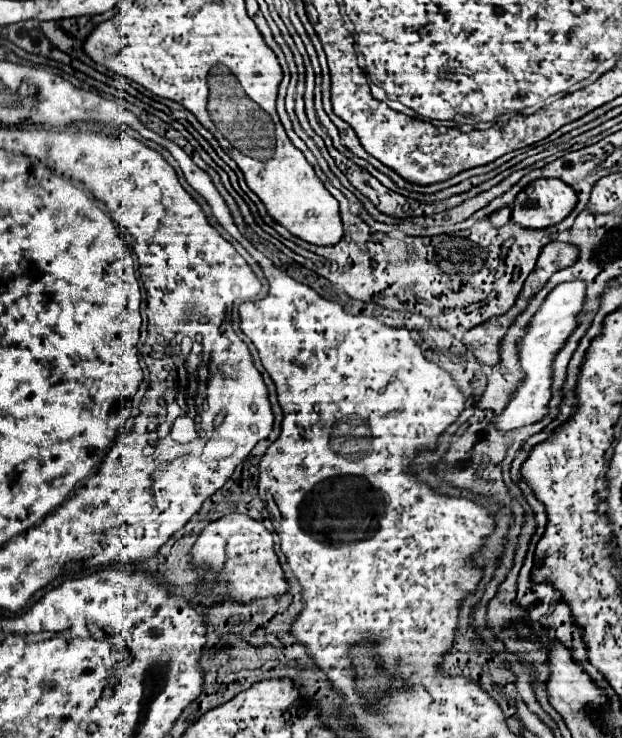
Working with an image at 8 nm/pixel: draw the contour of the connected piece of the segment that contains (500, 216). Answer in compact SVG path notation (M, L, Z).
M500 208L500 210L496 210L488 220L490 220L490 224L494 224L494 226L504 226L504 224L510 222L510 214L512 214L512 208Z

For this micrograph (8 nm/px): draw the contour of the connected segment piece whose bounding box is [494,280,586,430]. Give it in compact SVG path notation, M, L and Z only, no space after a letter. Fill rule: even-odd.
M572 280L564 282L558 288L550 292L530 326L526 328L526 336L520 342L520 366L526 374L526 380L522 382L522 388L518 388L514 400L506 406L506 412L498 420L494 420L494 426L502 430L514 430L522 428L534 422L540 422L548 414L548 402L552 398L552 370L554 370L554 356L564 348L566 340L578 326L578 316L582 312L586 300L586 282L584 280Z

